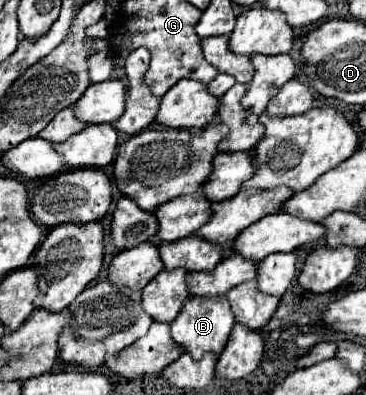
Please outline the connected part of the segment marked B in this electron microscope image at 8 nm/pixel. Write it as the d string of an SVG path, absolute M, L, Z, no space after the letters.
M193 295L185 301L181 313L171 323L171 337L179 345L183 345L187 353L191 353L193 357L201 357L207 351L221 353L229 339L233 325L235 325L235 315L231 313L231 307L225 295L215 295L215 297L195 297Z

